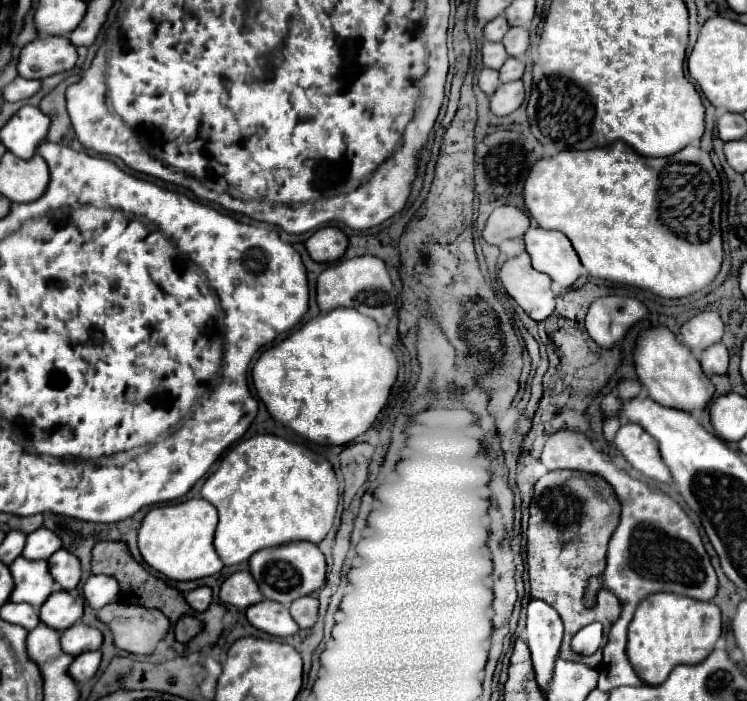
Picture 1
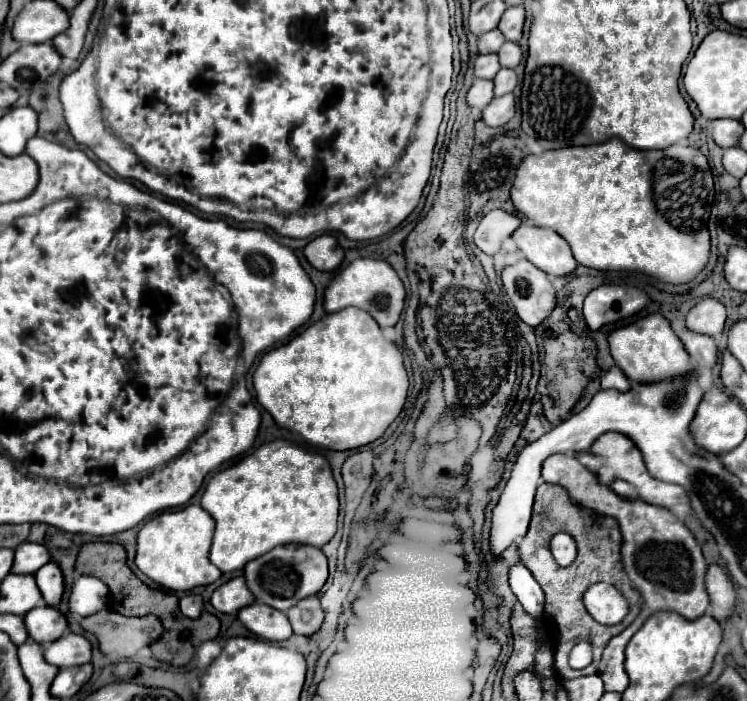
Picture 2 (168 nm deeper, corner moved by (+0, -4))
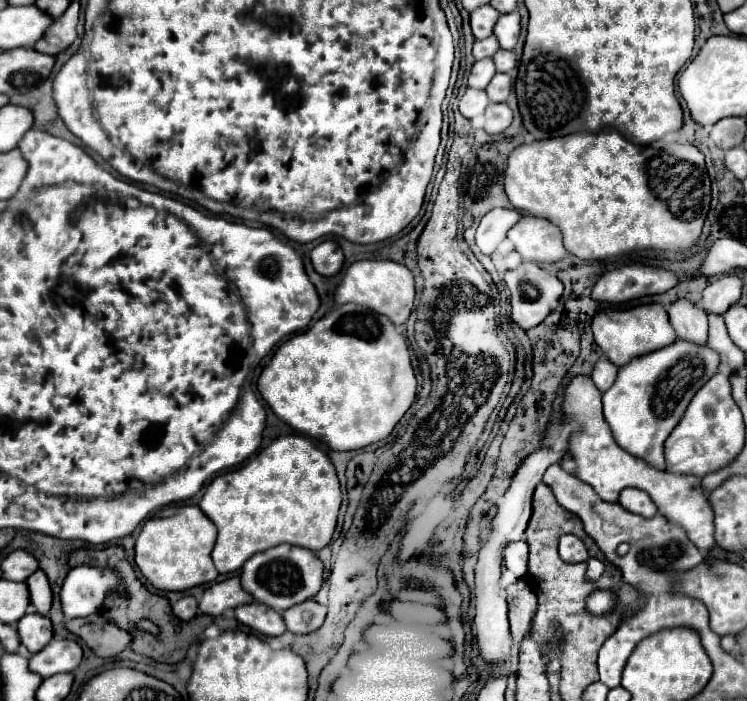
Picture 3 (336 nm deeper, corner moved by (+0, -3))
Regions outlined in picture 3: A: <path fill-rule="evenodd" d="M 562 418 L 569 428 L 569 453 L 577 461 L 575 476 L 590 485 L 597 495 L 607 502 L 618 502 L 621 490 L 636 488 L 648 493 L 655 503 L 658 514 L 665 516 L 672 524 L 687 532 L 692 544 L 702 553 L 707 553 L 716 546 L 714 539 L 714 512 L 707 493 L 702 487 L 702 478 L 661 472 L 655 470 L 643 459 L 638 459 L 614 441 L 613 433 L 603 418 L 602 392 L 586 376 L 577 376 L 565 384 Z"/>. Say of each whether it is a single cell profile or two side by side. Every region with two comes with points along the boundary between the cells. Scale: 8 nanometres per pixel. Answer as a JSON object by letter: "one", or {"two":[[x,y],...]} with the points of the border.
{"A":"one"}

